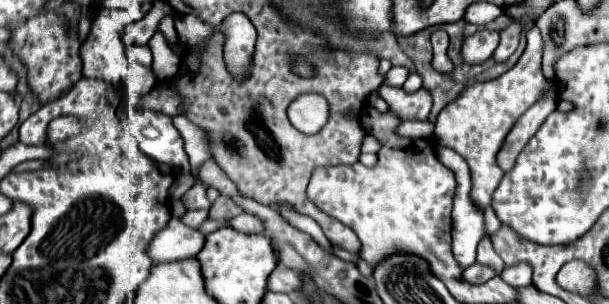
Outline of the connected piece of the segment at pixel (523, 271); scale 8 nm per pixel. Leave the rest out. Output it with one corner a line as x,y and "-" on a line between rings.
516,264
516,266
504,268
500,278
514,288
524,288
532,284
532,268
528,264

